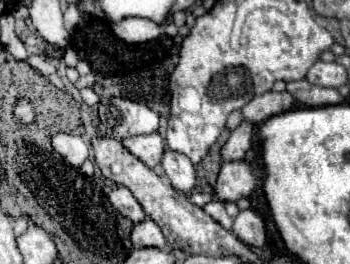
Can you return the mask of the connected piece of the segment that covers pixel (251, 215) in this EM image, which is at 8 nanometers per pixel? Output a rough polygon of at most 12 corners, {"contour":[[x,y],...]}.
{"contour":[[241,210],[233,232],[249,246],[265,244],[265,224],[255,210]]}

